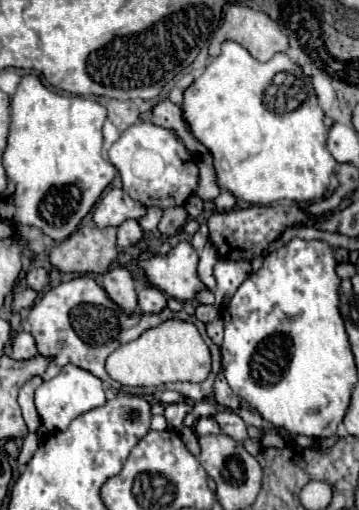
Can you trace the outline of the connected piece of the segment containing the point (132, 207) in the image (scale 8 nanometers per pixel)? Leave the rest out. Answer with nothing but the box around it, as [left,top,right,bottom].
[94,189,146,227]

